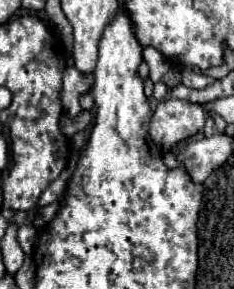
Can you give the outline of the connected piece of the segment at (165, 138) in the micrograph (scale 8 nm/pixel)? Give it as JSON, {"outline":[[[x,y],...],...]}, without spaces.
{"outline":[[[165,99],[157,105],[151,117],[149,135],[163,151],[169,151],[181,139],[199,133],[205,125],[207,115],[207,109],[199,103],[183,99]]]}

